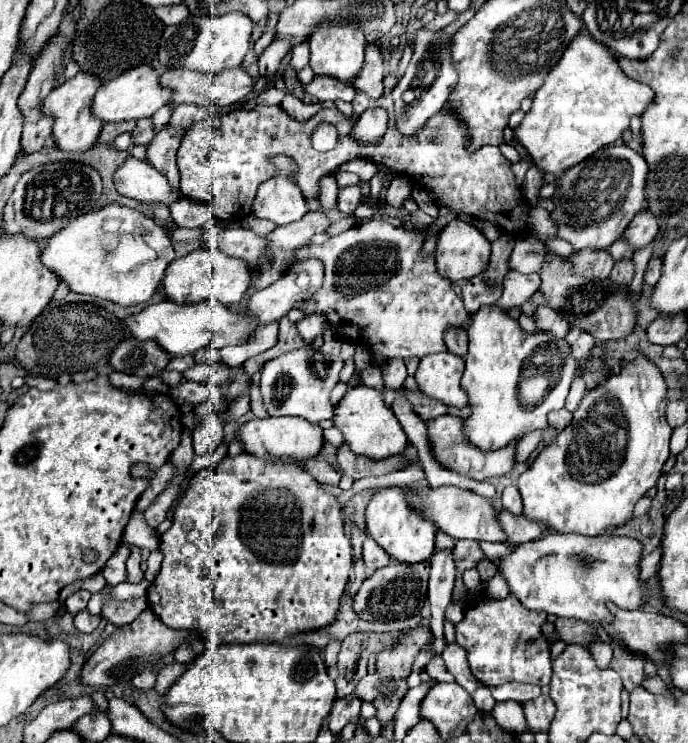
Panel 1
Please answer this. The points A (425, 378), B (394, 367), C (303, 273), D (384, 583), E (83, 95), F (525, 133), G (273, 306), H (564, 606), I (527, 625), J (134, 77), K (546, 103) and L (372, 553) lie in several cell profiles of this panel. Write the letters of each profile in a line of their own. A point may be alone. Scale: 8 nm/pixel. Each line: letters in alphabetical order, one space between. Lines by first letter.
A
B
C G
D
E
F K
H
I
J
L

